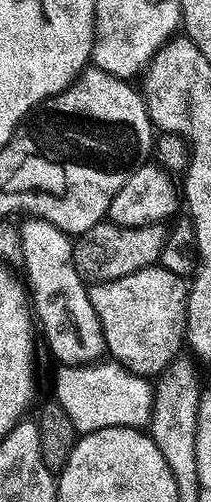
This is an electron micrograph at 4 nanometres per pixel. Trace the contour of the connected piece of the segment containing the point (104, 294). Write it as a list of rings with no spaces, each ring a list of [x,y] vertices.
[[[153,264],[147,269],[134,271],[124,278],[112,281],[101,281],[92,284],[87,294],[93,303],[93,311],[97,311],[99,322],[103,324],[103,334],[107,344],[107,353],[129,372],[139,377],[154,379],[167,368],[173,358],[180,356],[187,336],[187,291],[186,280],[173,271]]]

